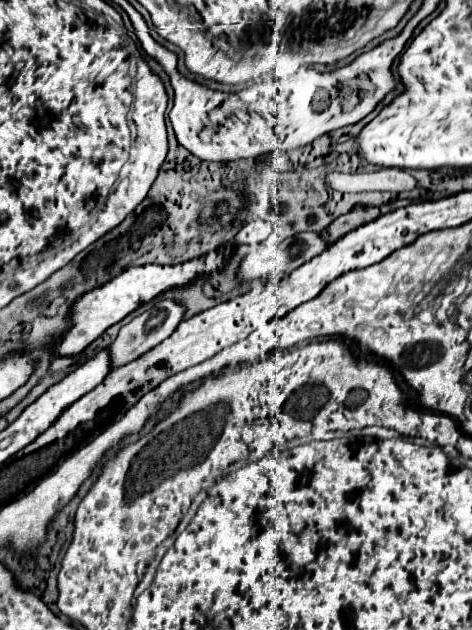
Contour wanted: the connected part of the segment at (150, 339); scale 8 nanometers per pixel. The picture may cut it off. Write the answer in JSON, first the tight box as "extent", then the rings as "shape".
{"extent":[110,300,182,370],"shape":[[[154,300],[150,304],[152,308],[142,312],[140,316],[136,316],[132,322],[128,322],[126,326],[122,326],[118,338],[114,340],[114,344],[110,346],[110,370],[116,370],[120,366],[130,364],[132,360],[136,360],[138,356],[146,354],[150,348],[158,346],[162,340],[166,340],[174,328],[182,322],[182,308],[178,308],[178,304],[174,304],[172,300]]]}

